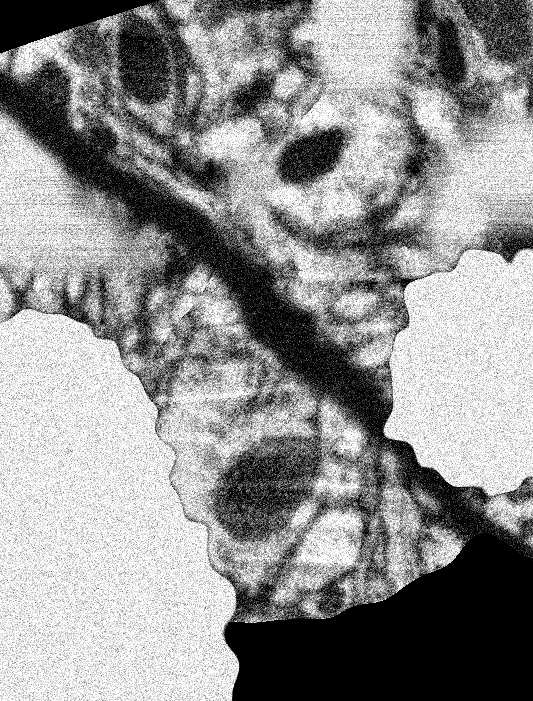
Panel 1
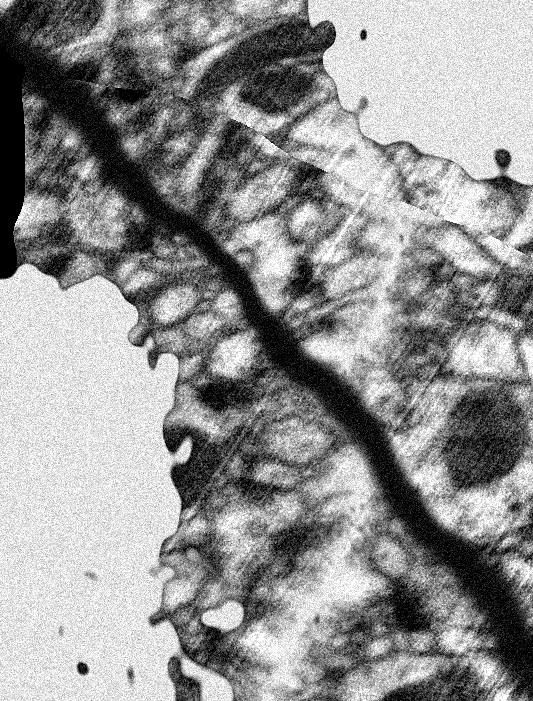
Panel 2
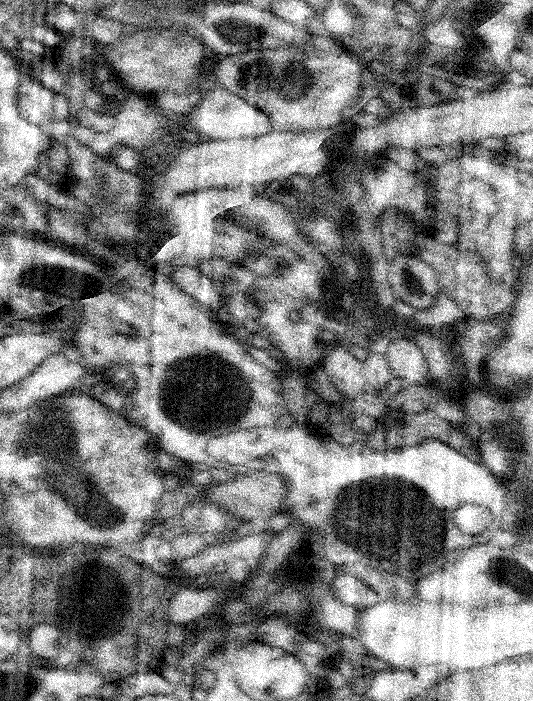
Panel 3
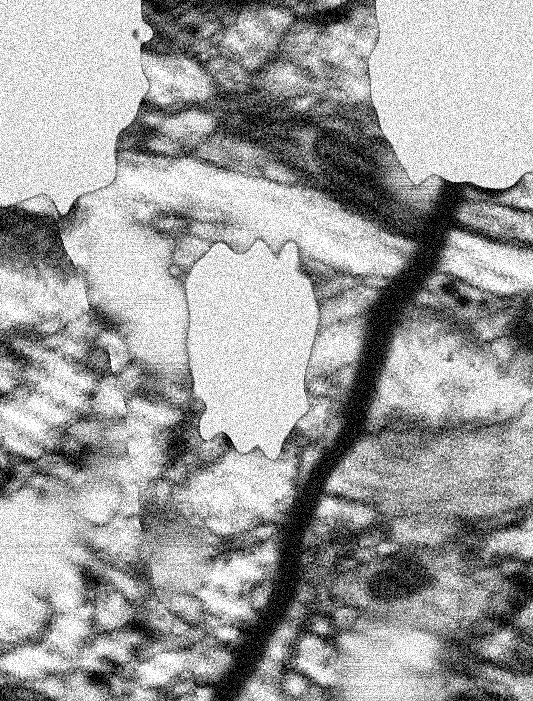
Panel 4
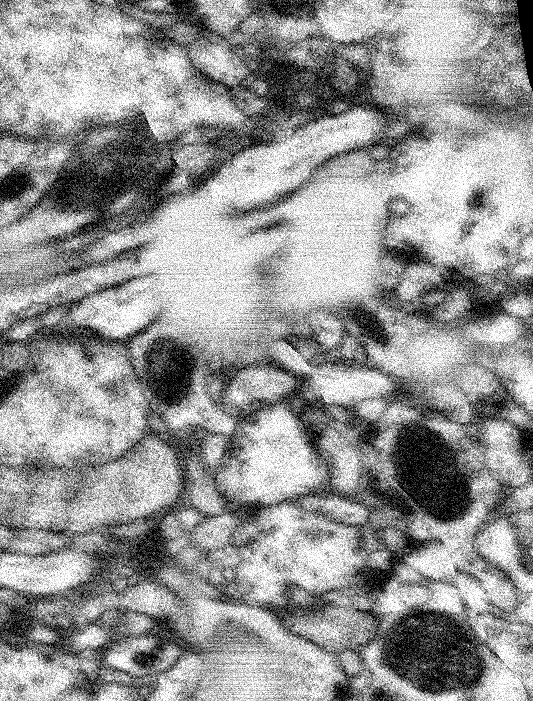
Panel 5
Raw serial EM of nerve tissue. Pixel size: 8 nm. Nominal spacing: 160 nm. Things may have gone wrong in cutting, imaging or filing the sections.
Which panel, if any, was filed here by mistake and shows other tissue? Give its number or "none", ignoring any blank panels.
none

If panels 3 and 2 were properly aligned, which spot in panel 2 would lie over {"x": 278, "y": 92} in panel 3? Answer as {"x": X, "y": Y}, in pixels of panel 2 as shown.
{"x": 279, "y": 92}

